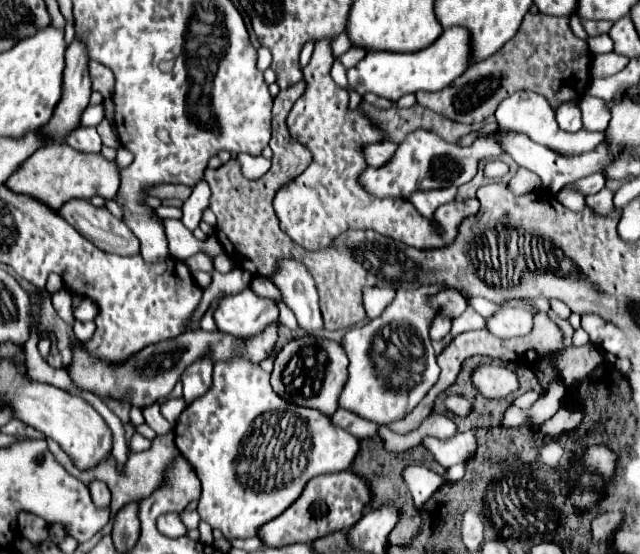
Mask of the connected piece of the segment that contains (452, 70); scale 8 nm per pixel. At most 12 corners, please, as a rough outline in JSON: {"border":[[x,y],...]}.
{"border":[[450,27],[426,49],[370,51],[348,89],[390,101],[440,91],[468,67],[470,37]]}

